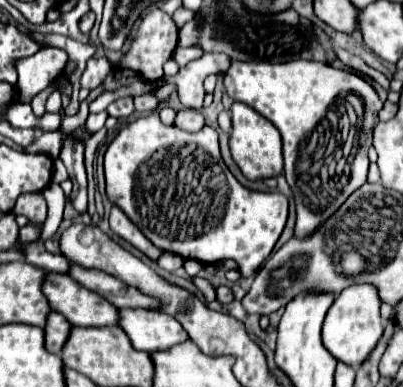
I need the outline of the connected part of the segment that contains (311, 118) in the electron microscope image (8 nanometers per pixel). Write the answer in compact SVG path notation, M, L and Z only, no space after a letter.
M297 59L297 61L289 61L289 63L249 63L249 61L231 61L229 71L225 73L223 79L225 85L225 93L233 99L233 101L243 101L249 107L253 107L257 113L261 113L263 117L267 117L281 133L283 139L283 159L285 159L285 177L287 183L295 195L295 207L297 207L297 223L295 223L295 237L309 237L313 235L313 231L317 231L317 227L321 227L321 223L325 223L325 219L329 219L329 215L333 215L333 211L337 211L345 199L357 191L365 181L367 181L367 167L369 167L369 159L367 155L355 155L353 163L351 163L351 179L349 183L341 189L341 193L333 199L333 205L329 205L325 211L313 211L307 207L307 203L303 201L303 195L297 187L297 159L299 159L299 145L303 141L305 135L309 135L319 121L325 117L327 109L333 105L335 97L341 91L351 91L351 93L359 93L363 97L365 103L365 133L371 133L371 125L375 127L377 123L377 113L383 107L383 103L379 101L379 95L375 93L375 89L357 73L351 71L341 71L335 69L331 65L325 63L317 63L317 61L305 61L305 59Z

